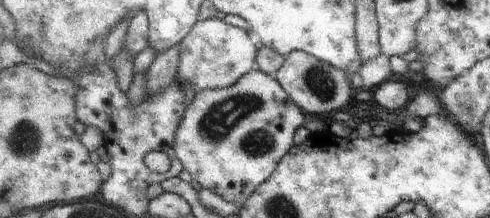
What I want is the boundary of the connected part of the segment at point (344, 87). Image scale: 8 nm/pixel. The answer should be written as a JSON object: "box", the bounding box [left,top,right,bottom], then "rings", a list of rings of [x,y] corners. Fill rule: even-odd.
{"box":[275,51,351,116],"rings":[[[295,51],[288,54],[275,78],[307,114],[323,116],[333,110],[343,110],[351,102],[351,86],[345,78],[345,71],[315,58],[315,55],[310,55],[308,52]]]}

